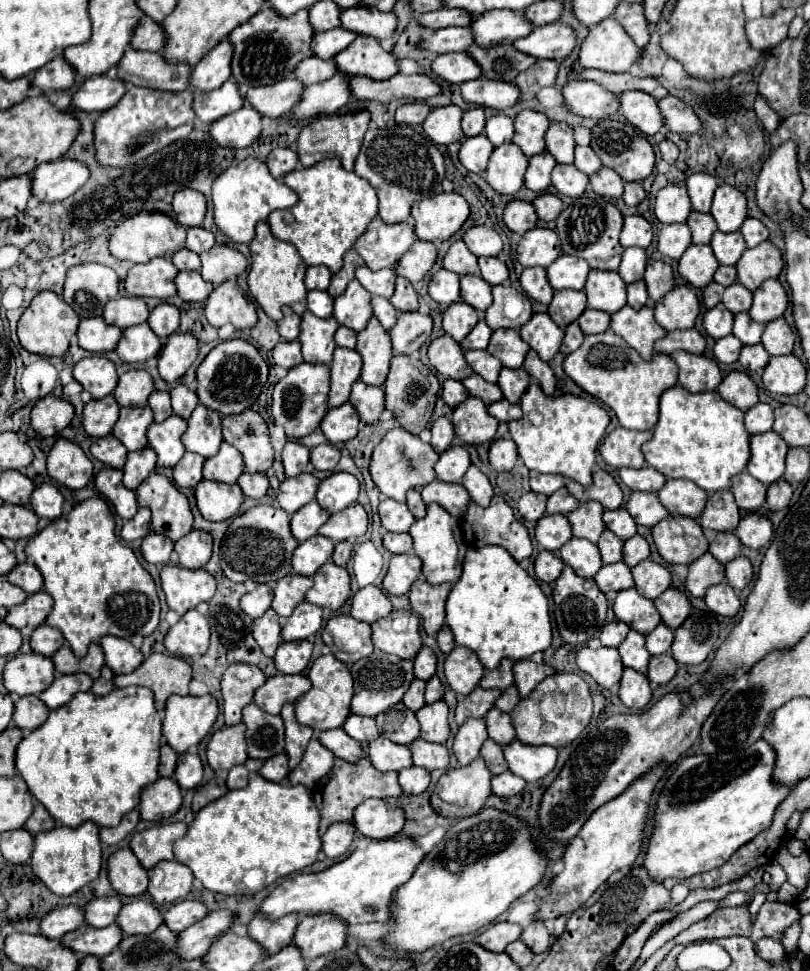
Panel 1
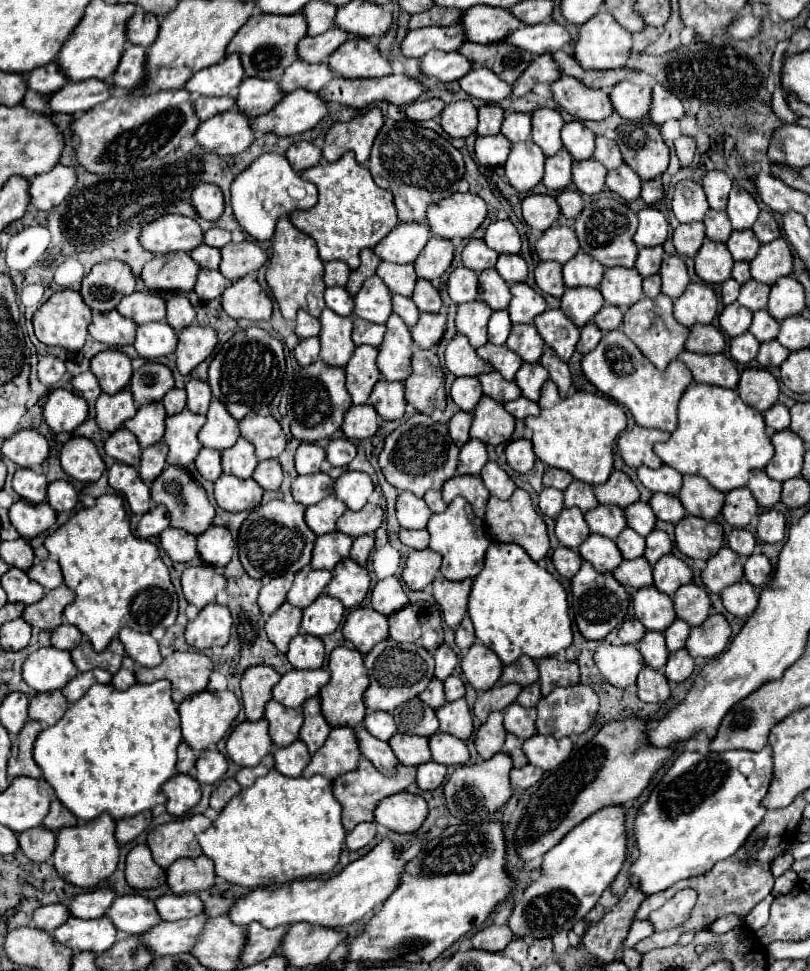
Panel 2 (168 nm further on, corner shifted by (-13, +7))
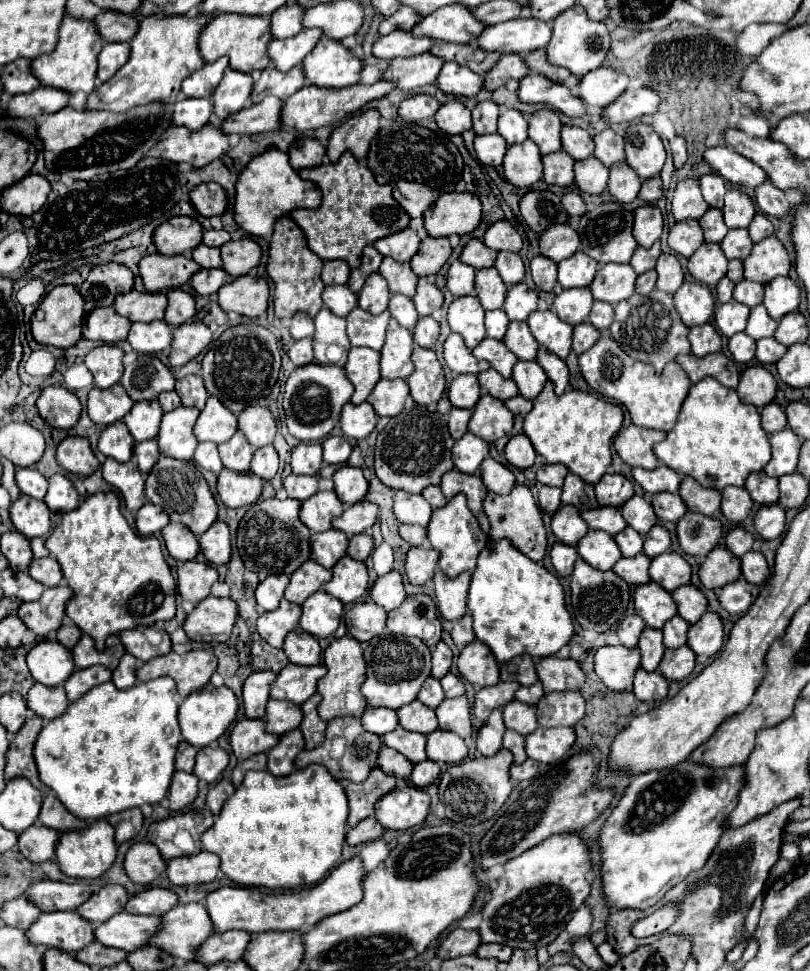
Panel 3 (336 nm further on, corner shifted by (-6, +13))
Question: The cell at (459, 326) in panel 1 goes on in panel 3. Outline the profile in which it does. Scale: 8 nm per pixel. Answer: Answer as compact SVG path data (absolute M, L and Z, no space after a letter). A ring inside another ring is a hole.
M476 296L454 298L448 310L448 322L452 332L460 334L470 350L484 340L484 308Z

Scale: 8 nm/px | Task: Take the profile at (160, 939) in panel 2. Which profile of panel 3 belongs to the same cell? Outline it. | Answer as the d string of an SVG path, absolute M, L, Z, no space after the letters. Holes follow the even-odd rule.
M118 912L118 916L94 926L94 940L104 946L130 952L144 946L156 928L158 916L134 916L128 912Z

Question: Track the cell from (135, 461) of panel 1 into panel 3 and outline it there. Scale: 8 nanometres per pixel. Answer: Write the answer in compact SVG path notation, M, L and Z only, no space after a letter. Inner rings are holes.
M146 440L146 442L136 444L134 460L136 460L142 474L148 474L158 458L160 458L160 452L158 452L158 442L156 440Z

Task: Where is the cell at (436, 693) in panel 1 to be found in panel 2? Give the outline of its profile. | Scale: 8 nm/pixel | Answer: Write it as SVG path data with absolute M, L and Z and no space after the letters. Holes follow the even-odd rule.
M451 674L443 684L445 684L445 698L447 698L449 702L465 696L465 686L463 686L463 682L461 682L459 676Z

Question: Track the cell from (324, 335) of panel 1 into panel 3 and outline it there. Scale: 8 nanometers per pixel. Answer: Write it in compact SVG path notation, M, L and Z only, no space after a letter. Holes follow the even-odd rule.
M322 308L318 316L314 318L316 324L316 334L314 334L314 356L318 364L330 364L326 358L326 348L330 344L336 344L344 350L342 358L336 362L336 366L346 364L346 356L350 350L350 340L346 336L346 320L334 316L328 308Z

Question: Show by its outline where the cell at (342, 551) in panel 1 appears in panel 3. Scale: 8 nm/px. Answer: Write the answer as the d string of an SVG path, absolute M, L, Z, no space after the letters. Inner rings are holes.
M356 534L350 538L350 546L348 546L348 556L352 556L354 560L366 560L372 552L372 546L374 546L374 540L370 534Z

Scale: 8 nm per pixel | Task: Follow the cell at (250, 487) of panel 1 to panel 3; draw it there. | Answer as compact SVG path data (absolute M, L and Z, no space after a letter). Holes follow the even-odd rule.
M262 446L254 452L252 464L250 464L250 472L258 474L264 480L272 480L274 474L278 472L278 452L274 450L274 446Z

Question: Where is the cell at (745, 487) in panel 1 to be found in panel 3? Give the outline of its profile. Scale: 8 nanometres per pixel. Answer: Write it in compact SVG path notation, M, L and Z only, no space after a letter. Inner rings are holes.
M752 472L746 480L746 490L758 504L778 502L778 478L770 478L766 472Z

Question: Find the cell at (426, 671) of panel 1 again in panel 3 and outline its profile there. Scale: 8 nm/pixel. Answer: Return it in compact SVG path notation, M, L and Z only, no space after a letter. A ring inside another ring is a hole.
M440 642L432 650L432 676L440 680L442 676L446 676L450 666L452 666L452 650L444 642Z

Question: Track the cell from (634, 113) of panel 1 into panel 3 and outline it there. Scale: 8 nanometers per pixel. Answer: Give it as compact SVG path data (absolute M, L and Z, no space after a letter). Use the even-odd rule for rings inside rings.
M600 66L594 72L588 72L580 78L578 84L578 98L588 108L604 108L606 104L614 102L628 86L630 78L614 68Z

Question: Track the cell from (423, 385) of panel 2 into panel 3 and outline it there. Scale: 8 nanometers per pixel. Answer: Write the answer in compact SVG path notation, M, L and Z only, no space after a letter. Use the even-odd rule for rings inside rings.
M416 346L412 352L412 362L416 368L406 380L410 386L410 396L420 406L438 402L446 388L446 378L434 350Z

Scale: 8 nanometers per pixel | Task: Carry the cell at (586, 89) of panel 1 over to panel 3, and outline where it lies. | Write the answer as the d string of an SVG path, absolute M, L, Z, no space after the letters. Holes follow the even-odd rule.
M526 74L520 80L518 98L524 104L554 108L554 110L566 114L568 118L578 118L578 116L586 114L582 100L574 92L570 92L566 86L550 82L538 74Z

